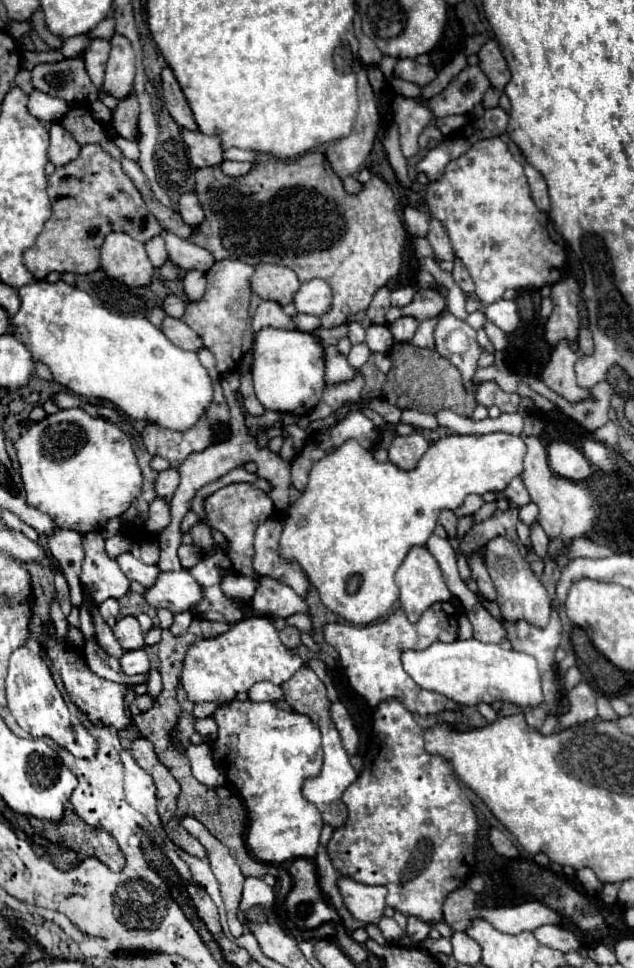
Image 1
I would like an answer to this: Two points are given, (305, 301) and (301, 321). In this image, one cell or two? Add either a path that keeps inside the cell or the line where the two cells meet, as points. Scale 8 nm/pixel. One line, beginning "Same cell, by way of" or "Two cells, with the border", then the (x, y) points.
Two cells, with the border (298, 312), (307, 314), (308, 316), (316, 315), (318, 318), (320, 318)

